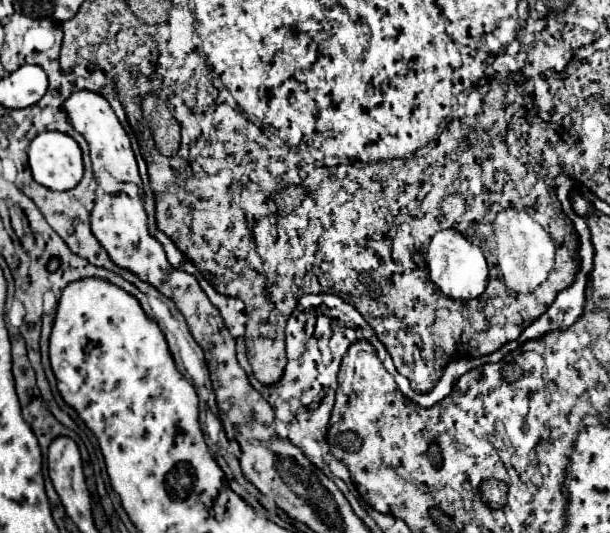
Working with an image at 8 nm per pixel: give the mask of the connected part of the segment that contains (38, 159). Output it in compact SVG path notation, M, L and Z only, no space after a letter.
M42 132L38 134L28 148L28 164L32 170L32 176L38 184L46 186L48 190L56 190L56 192L64 192L74 188L84 174L82 168L82 152L80 146L76 144L74 138L62 134L62 132Z

